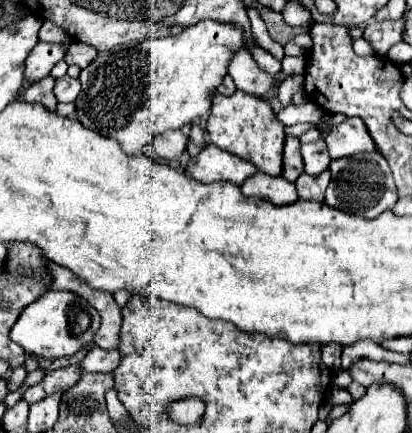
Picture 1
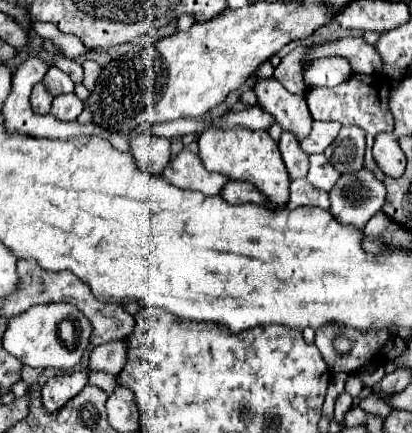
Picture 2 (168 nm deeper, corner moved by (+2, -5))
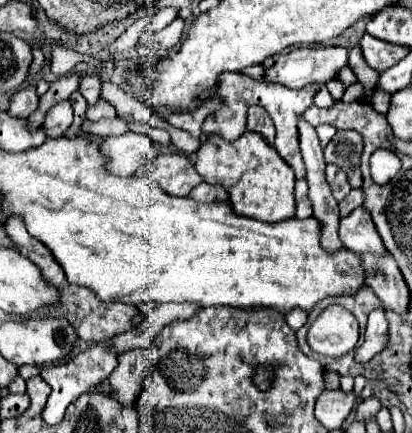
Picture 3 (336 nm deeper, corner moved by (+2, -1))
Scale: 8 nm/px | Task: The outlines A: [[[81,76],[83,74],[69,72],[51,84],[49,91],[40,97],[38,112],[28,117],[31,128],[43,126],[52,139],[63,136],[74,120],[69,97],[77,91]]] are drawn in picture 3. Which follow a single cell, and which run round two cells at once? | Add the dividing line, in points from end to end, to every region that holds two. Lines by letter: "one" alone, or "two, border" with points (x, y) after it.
A: two, border (69, 99), (59, 100), (44, 115), (42, 124)

